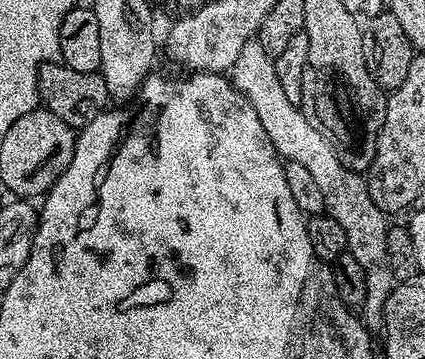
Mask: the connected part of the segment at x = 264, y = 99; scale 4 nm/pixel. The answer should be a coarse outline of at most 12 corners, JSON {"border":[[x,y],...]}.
{"border":[[244,45],[228,72],[283,160],[300,162],[364,269],[377,332],[396,280],[387,216],[365,178],[288,101],[272,56]]}

